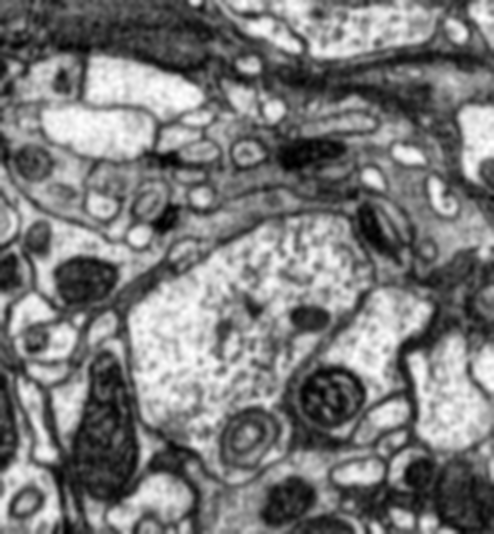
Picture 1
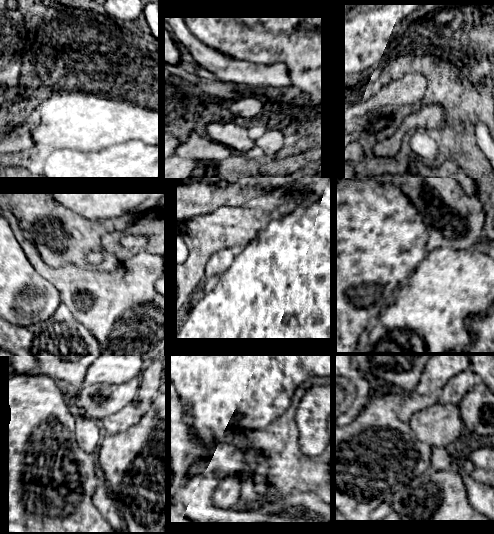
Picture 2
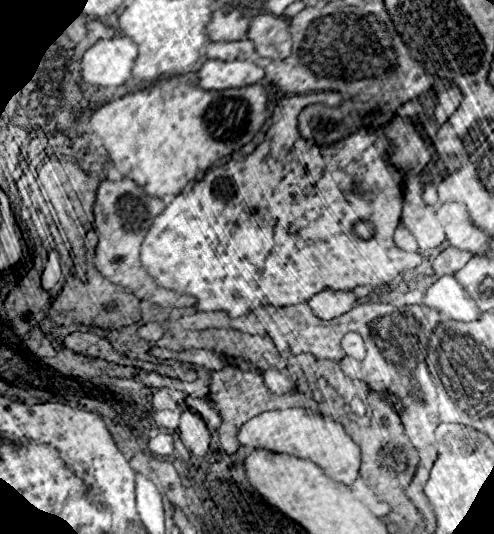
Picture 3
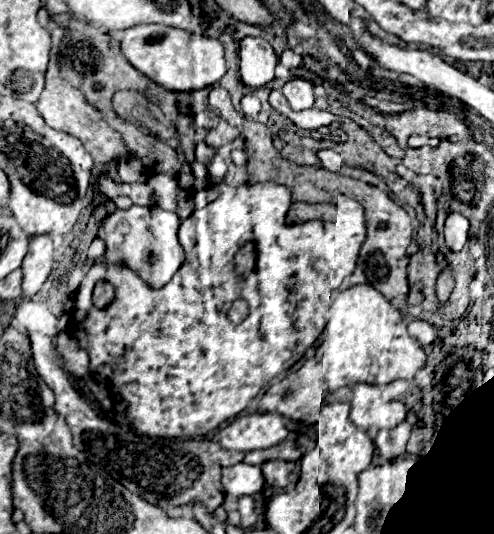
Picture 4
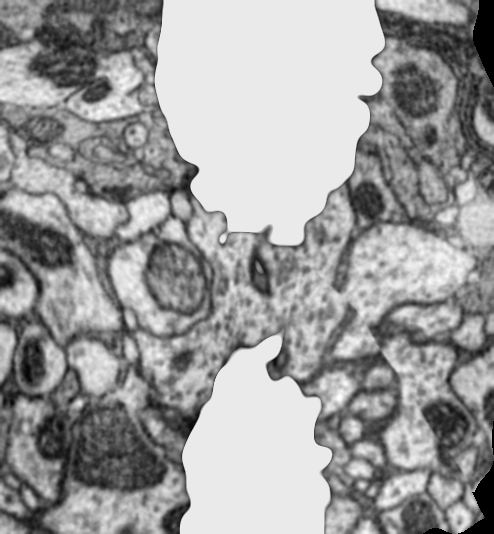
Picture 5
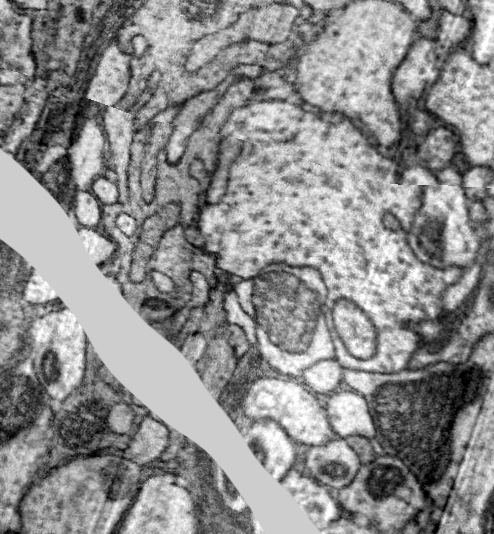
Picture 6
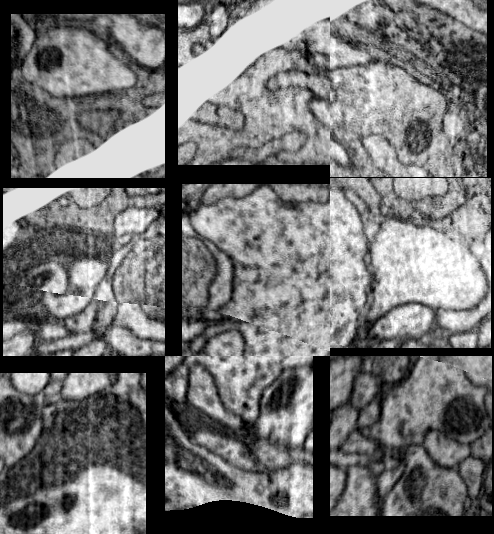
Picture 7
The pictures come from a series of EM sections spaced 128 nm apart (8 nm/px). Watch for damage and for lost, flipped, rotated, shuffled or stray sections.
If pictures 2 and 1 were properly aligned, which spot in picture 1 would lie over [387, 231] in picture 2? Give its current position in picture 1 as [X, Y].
[338, 260]

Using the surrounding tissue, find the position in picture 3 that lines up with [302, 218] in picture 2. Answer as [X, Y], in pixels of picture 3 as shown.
[227, 291]

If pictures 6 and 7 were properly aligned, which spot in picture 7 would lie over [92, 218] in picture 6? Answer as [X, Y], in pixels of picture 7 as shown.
[189, 23]

